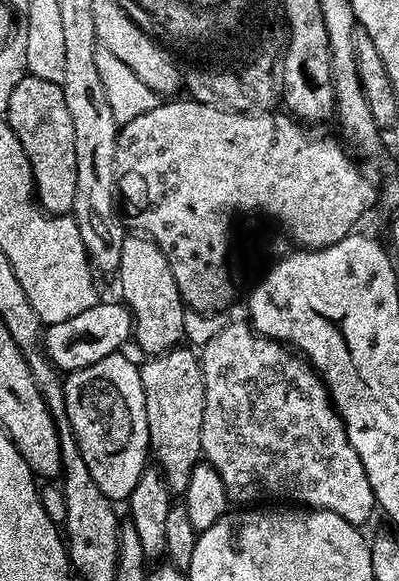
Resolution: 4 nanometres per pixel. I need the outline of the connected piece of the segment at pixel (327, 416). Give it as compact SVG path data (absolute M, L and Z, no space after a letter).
M231 320L201 347L199 363L205 384L205 412L201 420L202 457L206 465L212 466L217 476L221 476L221 484L225 484L225 492L232 503L263 504L266 503L263 502L266 498L276 498L279 501L276 503L279 504L298 504L303 508L328 510L341 516L341 520L358 527L362 527L363 522L370 520L371 513L376 513L377 503L373 496L373 488L369 484L369 476L365 476L361 456L357 456L357 452L353 452L353 446L349 444L347 427L339 418L339 413L335 411L335 403L332 402L327 387L323 385L323 379L315 373L315 369L306 358L300 356L294 349L288 348L284 343L274 342L272 338L264 338L263 335L251 329L246 321L233 322Z

